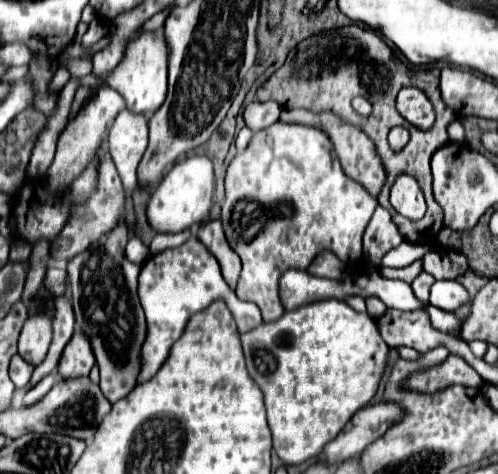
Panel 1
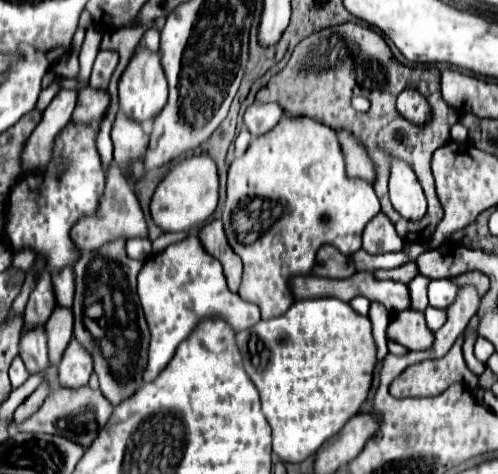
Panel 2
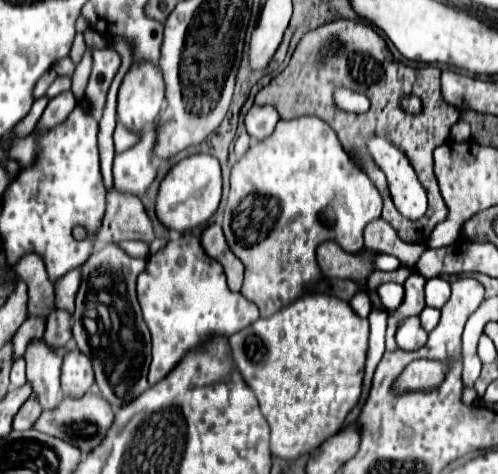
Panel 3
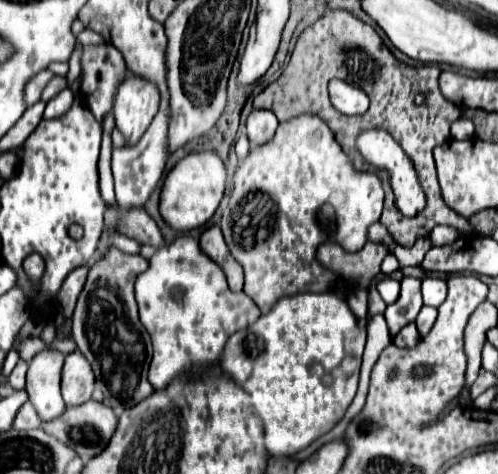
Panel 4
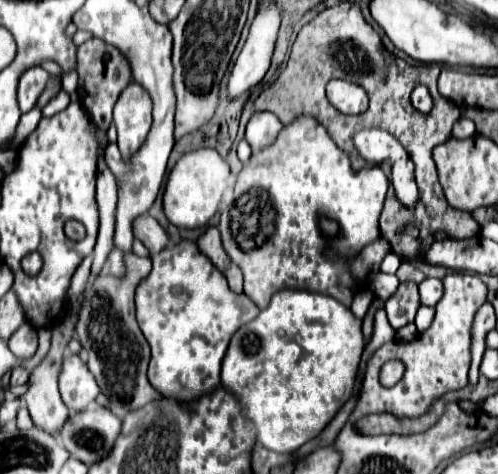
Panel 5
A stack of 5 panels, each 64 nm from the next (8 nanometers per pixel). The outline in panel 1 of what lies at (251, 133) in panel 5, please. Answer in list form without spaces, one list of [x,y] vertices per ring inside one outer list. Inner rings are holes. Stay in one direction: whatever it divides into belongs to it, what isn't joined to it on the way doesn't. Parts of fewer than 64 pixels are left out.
[[[268,100],[268,102],[250,102],[246,108],[244,108],[244,122],[246,126],[252,130],[252,132],[258,132],[262,128],[268,128],[272,126],[274,122],[278,122],[278,116],[280,116],[280,104],[274,102],[274,100]]]

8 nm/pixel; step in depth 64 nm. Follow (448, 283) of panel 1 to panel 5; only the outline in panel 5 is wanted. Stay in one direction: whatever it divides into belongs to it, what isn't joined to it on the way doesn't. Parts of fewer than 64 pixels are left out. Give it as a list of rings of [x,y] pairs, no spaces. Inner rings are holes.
[[[426,278],[420,282],[420,300],[424,306],[436,306],[444,294],[440,278]]]

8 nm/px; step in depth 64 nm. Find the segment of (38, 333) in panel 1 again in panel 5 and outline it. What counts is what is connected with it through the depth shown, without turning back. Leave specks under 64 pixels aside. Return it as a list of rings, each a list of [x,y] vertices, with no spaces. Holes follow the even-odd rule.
[[[69,316],[63,318],[63,320],[53,328],[51,347],[48,350],[48,354],[44,356],[44,360],[36,366],[36,372],[30,372],[30,378],[28,378],[28,390],[24,394],[24,400],[26,400],[26,406],[30,410],[30,416],[34,420],[36,426],[44,428],[48,434],[56,436],[56,432],[60,430],[60,426],[68,420],[70,412],[68,408],[62,404],[62,398],[60,398],[60,392],[58,392],[58,374],[60,374],[60,368],[62,368],[62,358],[64,358],[64,351],[67,344],[74,336],[74,323]]]

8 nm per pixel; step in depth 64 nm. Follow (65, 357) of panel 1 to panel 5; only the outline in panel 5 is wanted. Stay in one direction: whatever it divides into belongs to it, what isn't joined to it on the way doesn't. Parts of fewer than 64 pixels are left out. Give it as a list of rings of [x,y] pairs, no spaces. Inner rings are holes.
[[[78,354],[66,356],[60,372],[60,394],[70,412],[86,410],[100,394],[98,384]]]

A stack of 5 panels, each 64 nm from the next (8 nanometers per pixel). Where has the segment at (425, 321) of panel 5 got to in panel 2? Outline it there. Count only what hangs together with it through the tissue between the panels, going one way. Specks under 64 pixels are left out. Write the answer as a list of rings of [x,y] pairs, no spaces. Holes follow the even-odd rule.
[[[428,306],[426,310],[424,310],[424,314],[426,314],[426,324],[428,324],[428,328],[430,330],[440,330],[442,326],[444,326],[444,320],[446,320],[446,310],[440,310],[440,308],[432,308],[432,306]]]

